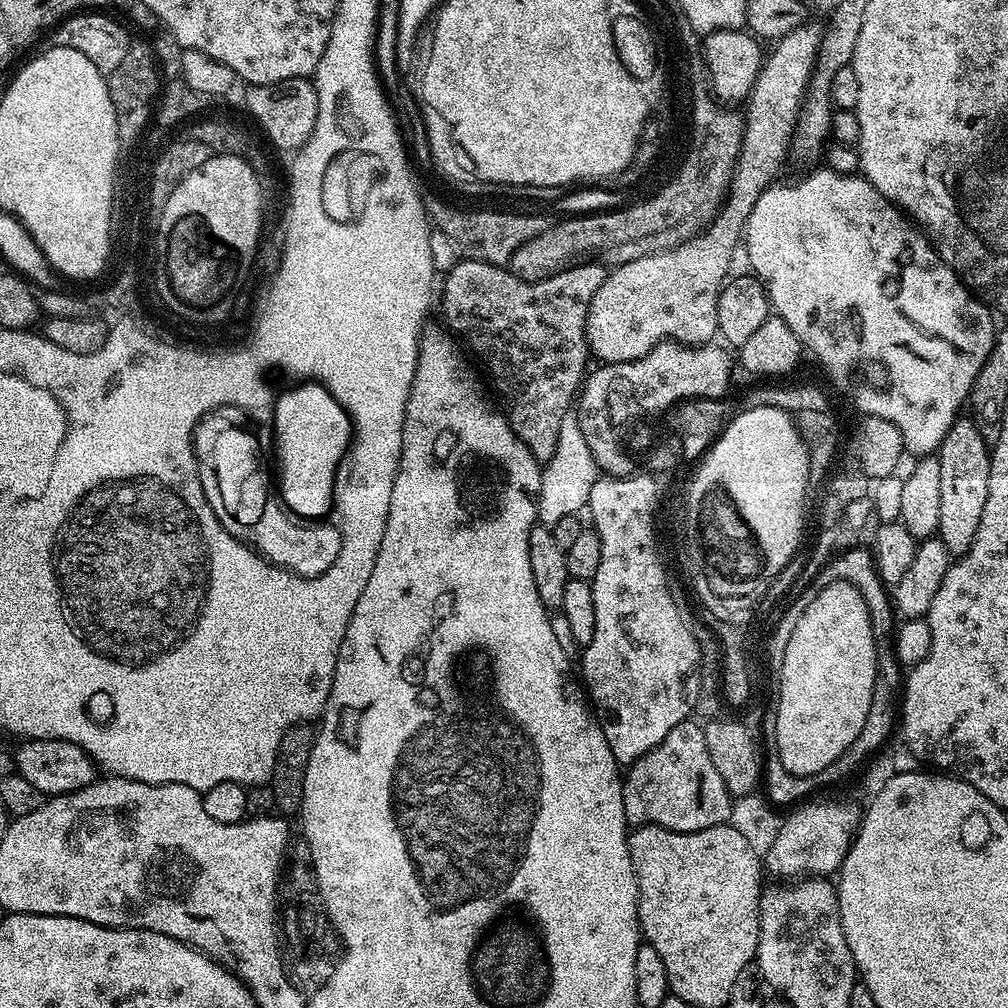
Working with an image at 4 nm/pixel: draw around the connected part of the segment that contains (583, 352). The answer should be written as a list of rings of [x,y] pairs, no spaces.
[[[463,258],[457,261],[444,280],[444,297],[438,300],[438,304],[444,307],[443,323],[453,337],[463,341],[466,348],[468,343],[469,353],[472,351],[484,363],[493,386],[504,399],[502,408],[514,434],[536,455],[537,460],[546,461],[554,454],[562,418],[569,415],[571,408],[568,407],[574,404],[574,397],[589,367],[590,353],[584,327],[588,303],[604,281],[605,265],[579,264],[576,268],[567,268],[564,272],[530,284],[519,280],[507,267],[497,263]]]

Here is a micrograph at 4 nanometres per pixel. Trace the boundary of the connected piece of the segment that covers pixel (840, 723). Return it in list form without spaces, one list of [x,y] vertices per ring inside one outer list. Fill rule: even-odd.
[[[845,580],[825,583],[825,588],[811,601],[805,603],[802,618],[796,620],[794,627],[787,633],[788,641],[784,644],[784,653],[779,657],[782,662],[780,681],[784,684],[784,696],[776,699],[778,702],[778,751],[784,756],[784,764],[792,768],[792,772],[816,772],[816,768],[825,769],[825,765],[843,756],[848,747],[858,738],[862,726],[866,726],[866,714],[870,714],[870,702],[876,689],[876,643],[872,633],[872,623],[866,602],[862,594],[853,584]]]

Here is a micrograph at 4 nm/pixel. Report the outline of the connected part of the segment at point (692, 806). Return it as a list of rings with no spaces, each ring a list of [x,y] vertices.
[[[689,718],[674,726],[674,730],[670,730],[670,734],[662,738],[657,748],[650,750],[641,760],[632,763],[623,773],[622,779],[624,781],[622,802],[629,825],[653,824],[675,832],[697,832],[729,823],[731,818],[734,797],[726,790],[726,782],[722,782],[718,770],[714,770],[714,762],[710,762],[703,727],[695,719]]]

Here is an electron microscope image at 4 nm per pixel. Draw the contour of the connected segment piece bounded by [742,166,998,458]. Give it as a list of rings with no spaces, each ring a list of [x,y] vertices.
[[[821,166],[817,172],[796,180],[793,184],[773,183],[764,189],[763,194],[754,202],[754,210],[750,210],[750,218],[744,222],[742,248],[748,251],[748,264],[757,280],[763,282],[768,290],[768,299],[772,301],[775,315],[794,330],[801,345],[806,346],[816,355],[816,360],[836,380],[844,380],[856,367],[864,371],[864,385],[856,392],[856,404],[864,416],[886,418],[886,422],[894,422],[896,432],[904,439],[905,449],[913,452],[913,457],[923,458],[933,455],[946,438],[950,426],[956,419],[960,407],[972,395],[972,387],[990,354],[996,341],[997,321],[992,321],[993,313],[989,305],[968,291],[964,281],[956,275],[949,264],[944,263],[936,255],[935,247],[927,235],[901,209],[891,204],[885,196],[863,175],[847,176],[838,174],[834,169]]]

